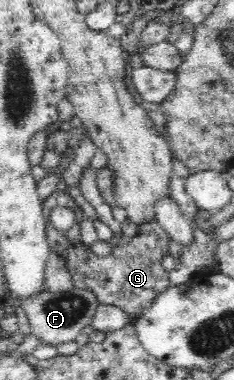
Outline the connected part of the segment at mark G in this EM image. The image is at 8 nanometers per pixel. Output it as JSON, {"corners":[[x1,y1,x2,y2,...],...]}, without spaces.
{"corners":[[57,190,55,193,51,193,51,196,49,196,47,200,43,201,42,212,44,213,45,219,47,219,46,228,49,247,53,252,58,252,58,254,64,254,64,256,66,256,67,267,69,267,69,272,73,279,73,286,89,289,93,291,93,294,97,295,97,300,101,304,117,306,121,311,127,313,129,317,137,318,140,317,147,308,151,308,151,304,155,302,157,296,163,294,163,292,169,288,169,272,161,266,161,260,165,258,165,254,170,254,169,244,171,244,171,238,161,224,155,222,145,224,143,227,137,227,137,225,127,219,122,224,120,236,116,237,113,242,113,251,108,256,99,258,99,256,95,256,91,248,83,242,79,242,73,247,67,247,69,243,65,241,63,232,57,230,49,220,53,208,69,208,69,210,76,211,79,214,80,220,83,216,80,215,81,211,77,208,73,198,71,198,67,192,59,192]]}

